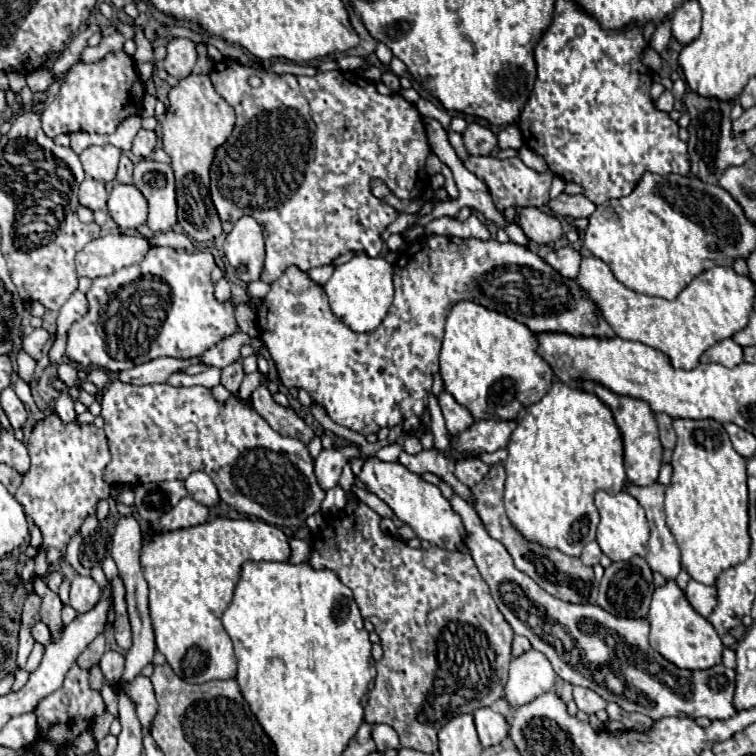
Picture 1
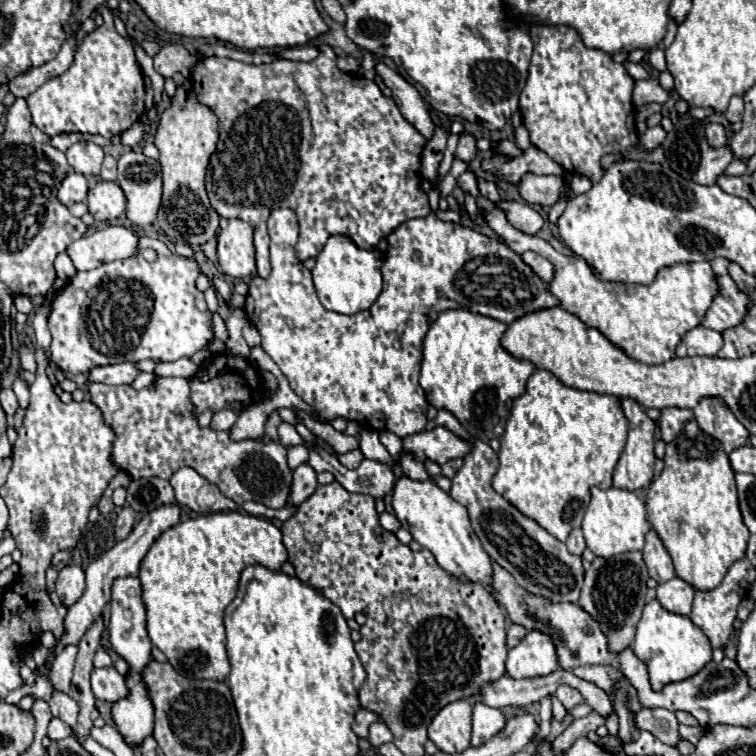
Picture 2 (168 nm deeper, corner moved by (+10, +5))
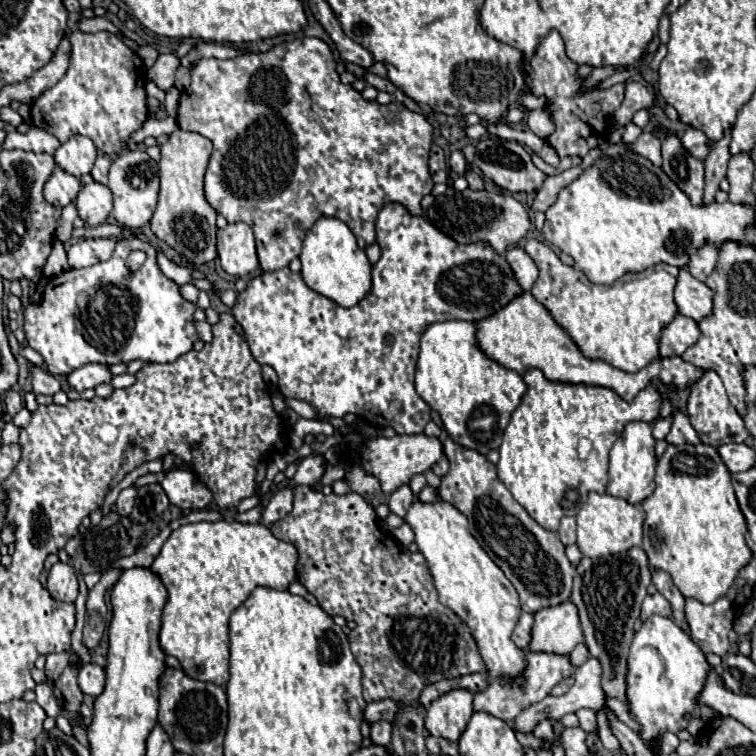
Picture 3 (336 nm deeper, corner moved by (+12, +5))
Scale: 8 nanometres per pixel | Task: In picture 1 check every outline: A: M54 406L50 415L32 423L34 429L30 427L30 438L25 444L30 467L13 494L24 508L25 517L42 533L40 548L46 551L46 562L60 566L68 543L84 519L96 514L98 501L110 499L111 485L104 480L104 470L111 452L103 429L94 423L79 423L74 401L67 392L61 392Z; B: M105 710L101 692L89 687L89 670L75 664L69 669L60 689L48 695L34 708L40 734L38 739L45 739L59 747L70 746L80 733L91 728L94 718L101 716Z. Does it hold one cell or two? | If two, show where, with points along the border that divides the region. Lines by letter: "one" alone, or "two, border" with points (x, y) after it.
A: two, border (54, 410), (63, 422), (76, 420)
B: one

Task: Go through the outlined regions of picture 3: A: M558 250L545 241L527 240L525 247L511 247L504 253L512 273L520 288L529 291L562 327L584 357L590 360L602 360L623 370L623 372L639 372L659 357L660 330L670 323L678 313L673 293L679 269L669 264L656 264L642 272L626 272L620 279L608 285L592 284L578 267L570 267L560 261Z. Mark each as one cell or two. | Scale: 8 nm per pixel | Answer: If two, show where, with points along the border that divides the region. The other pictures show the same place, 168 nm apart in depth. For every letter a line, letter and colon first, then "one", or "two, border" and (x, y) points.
A: two, border (523, 249), (533, 261), (538, 272), (531, 288), (528, 290)

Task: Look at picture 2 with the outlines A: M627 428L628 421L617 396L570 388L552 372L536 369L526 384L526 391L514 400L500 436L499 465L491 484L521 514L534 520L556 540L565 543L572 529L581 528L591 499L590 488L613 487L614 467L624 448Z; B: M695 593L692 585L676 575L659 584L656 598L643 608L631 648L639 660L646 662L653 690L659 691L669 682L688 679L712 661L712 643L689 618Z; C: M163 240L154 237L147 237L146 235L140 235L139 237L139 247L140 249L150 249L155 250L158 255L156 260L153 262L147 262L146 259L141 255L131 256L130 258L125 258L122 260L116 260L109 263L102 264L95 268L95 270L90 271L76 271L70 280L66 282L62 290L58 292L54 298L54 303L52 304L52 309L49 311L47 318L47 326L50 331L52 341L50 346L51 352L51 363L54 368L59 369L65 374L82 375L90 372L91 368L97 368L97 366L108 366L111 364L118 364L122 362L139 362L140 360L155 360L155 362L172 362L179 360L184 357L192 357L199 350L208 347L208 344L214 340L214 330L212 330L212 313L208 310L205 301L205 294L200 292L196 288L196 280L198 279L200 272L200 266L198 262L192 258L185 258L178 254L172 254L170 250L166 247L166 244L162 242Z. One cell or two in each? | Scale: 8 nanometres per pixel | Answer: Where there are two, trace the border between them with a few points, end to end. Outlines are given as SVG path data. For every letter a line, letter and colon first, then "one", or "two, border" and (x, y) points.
A: one
B: two, border (656, 598), (667, 610), (688, 615)
C: one

